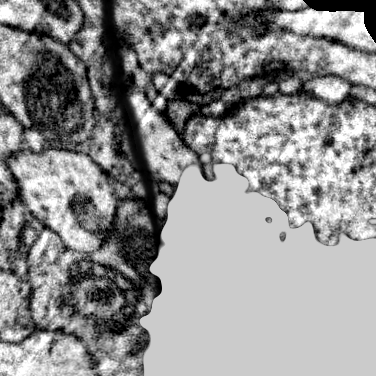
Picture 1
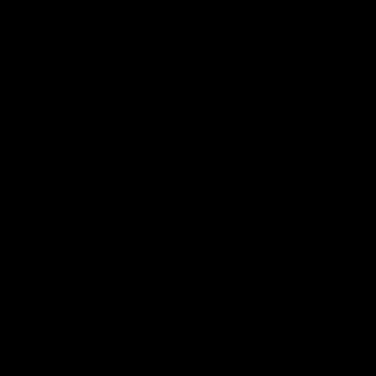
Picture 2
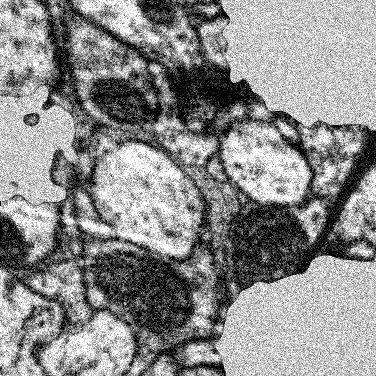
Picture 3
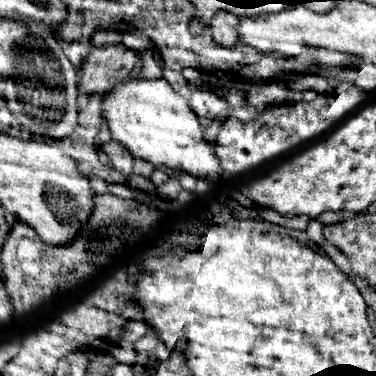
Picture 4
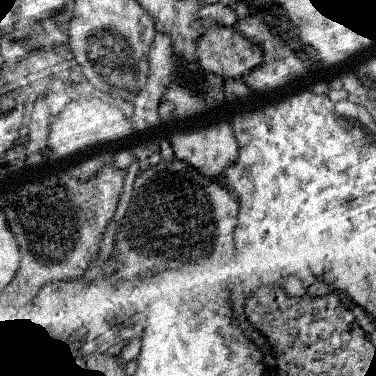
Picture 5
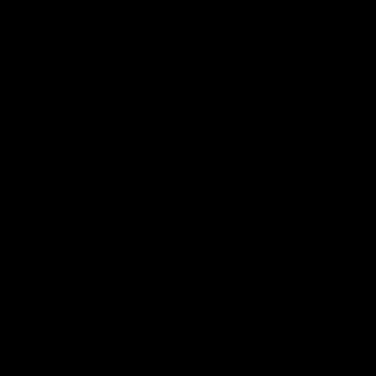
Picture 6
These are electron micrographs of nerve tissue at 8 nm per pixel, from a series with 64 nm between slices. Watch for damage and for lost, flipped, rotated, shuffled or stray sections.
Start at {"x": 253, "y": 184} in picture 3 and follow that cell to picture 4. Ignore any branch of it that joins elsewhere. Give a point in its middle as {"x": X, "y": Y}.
{"x": 149, "y": 116}

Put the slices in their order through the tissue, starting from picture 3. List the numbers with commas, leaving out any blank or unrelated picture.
3, 5, 1, 4

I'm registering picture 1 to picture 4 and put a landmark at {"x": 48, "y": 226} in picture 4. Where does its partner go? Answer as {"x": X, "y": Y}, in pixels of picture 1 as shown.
{"x": 69, "y": 229}

